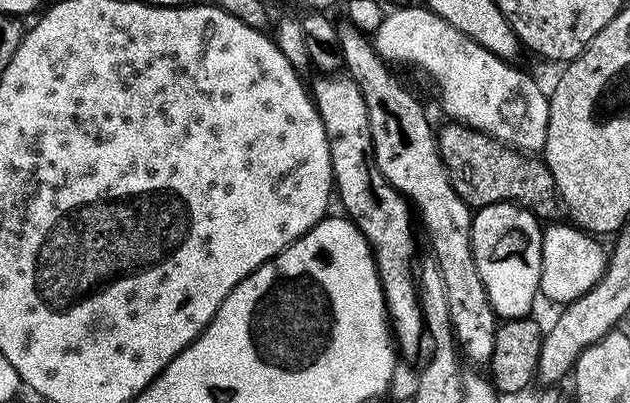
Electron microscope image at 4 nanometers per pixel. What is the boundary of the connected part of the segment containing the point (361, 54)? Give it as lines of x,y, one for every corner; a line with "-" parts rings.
343,24
339,26
339,39
346,73
356,82
368,108
377,168
381,168
381,176
389,180
392,188
398,190
423,213
423,222
431,237
431,250
435,253
433,262
439,267
439,275
445,284
451,329
456,343
461,347
462,353
467,353
473,361
490,363
497,317
495,318
495,310
491,307
491,298
487,295
488,283
480,276
475,253
471,251
473,210
454,191
439,152
436,127
431,127
414,92
406,90
391,75
392,67
380,58
368,35
356,26

